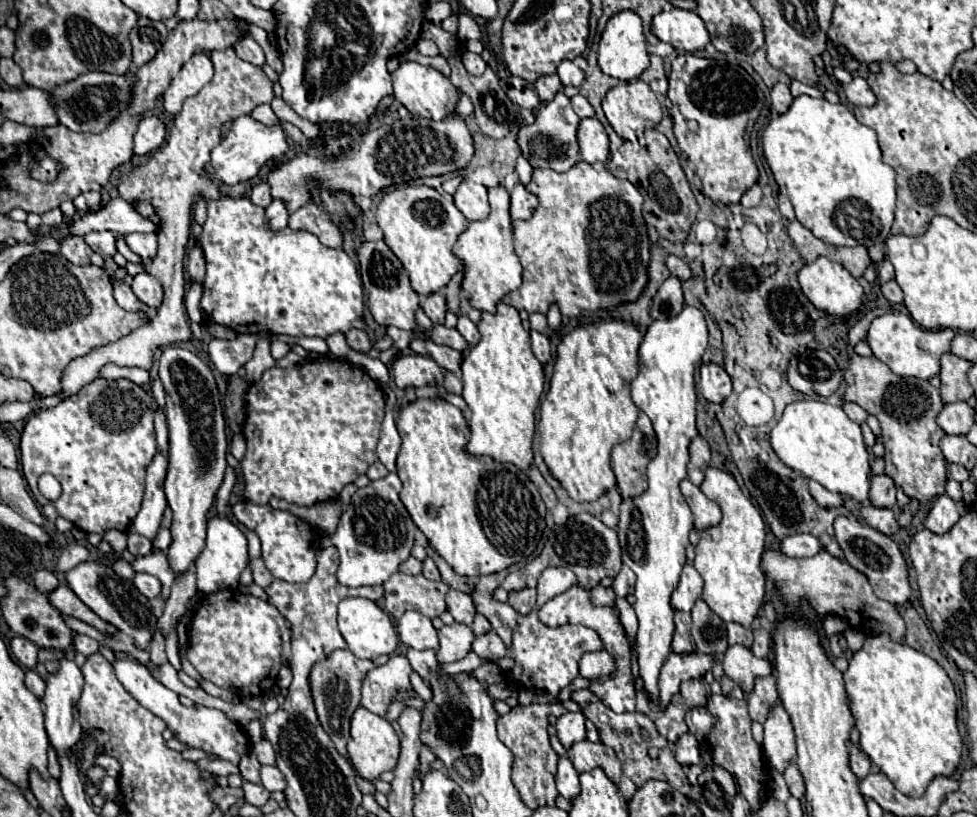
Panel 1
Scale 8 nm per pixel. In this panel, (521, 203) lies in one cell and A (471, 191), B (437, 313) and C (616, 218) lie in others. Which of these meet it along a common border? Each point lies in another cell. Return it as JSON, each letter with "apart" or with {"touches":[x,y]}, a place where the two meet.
{"A":"apart","B":"apart","C":{"touches":[533,210]}}

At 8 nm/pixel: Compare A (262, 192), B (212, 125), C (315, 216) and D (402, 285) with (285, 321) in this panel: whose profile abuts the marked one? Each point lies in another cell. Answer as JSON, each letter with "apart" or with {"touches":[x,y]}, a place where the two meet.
{"A":{"touches":[255,202]},"B":{"touches":[228,196]},"C":{"touches":[314,234]},"D":{"touches":[360,279]}}

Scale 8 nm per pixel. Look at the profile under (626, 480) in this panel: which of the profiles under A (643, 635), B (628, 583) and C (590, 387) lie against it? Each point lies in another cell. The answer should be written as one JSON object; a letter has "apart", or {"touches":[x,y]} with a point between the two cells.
{"A":{"touches":[652,459]},"B":"apart","C":{"touches":[617,444]}}

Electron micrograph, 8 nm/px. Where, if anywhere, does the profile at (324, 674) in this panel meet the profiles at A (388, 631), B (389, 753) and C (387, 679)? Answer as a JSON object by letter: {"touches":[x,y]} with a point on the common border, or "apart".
{"A":{"touches":[358,656]},"B":{"touches":[349,732]},"C":{"touches":[362,683]}}

